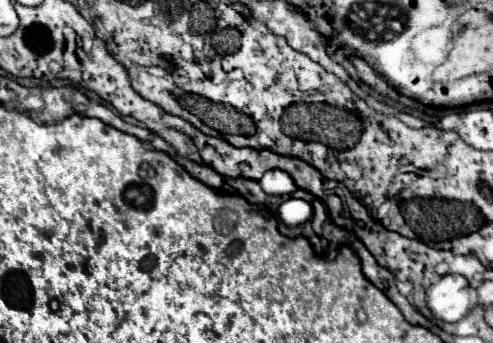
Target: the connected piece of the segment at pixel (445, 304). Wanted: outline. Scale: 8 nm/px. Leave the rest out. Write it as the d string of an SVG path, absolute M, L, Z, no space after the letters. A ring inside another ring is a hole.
M443 275L427 289L427 307L435 319L455 323L475 307L475 291L461 275Z

